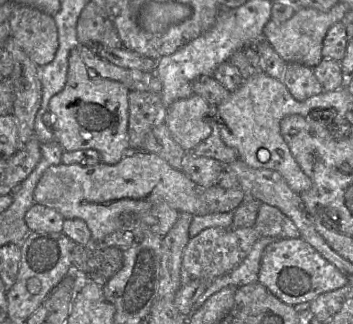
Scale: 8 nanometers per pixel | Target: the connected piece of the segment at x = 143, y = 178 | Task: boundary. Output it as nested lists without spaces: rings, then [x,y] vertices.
[[[125,150],[125,156],[115,164],[99,162],[95,165],[58,164],[50,166],[41,176],[35,190],[35,204],[44,205],[58,211],[65,219],[79,218],[86,222],[92,240],[102,242],[104,238],[119,229],[119,218],[123,214],[139,214],[149,210],[155,203],[166,203],[180,212],[206,215],[209,211],[203,202],[202,189],[181,170],[171,167],[159,156],[143,150]]]

